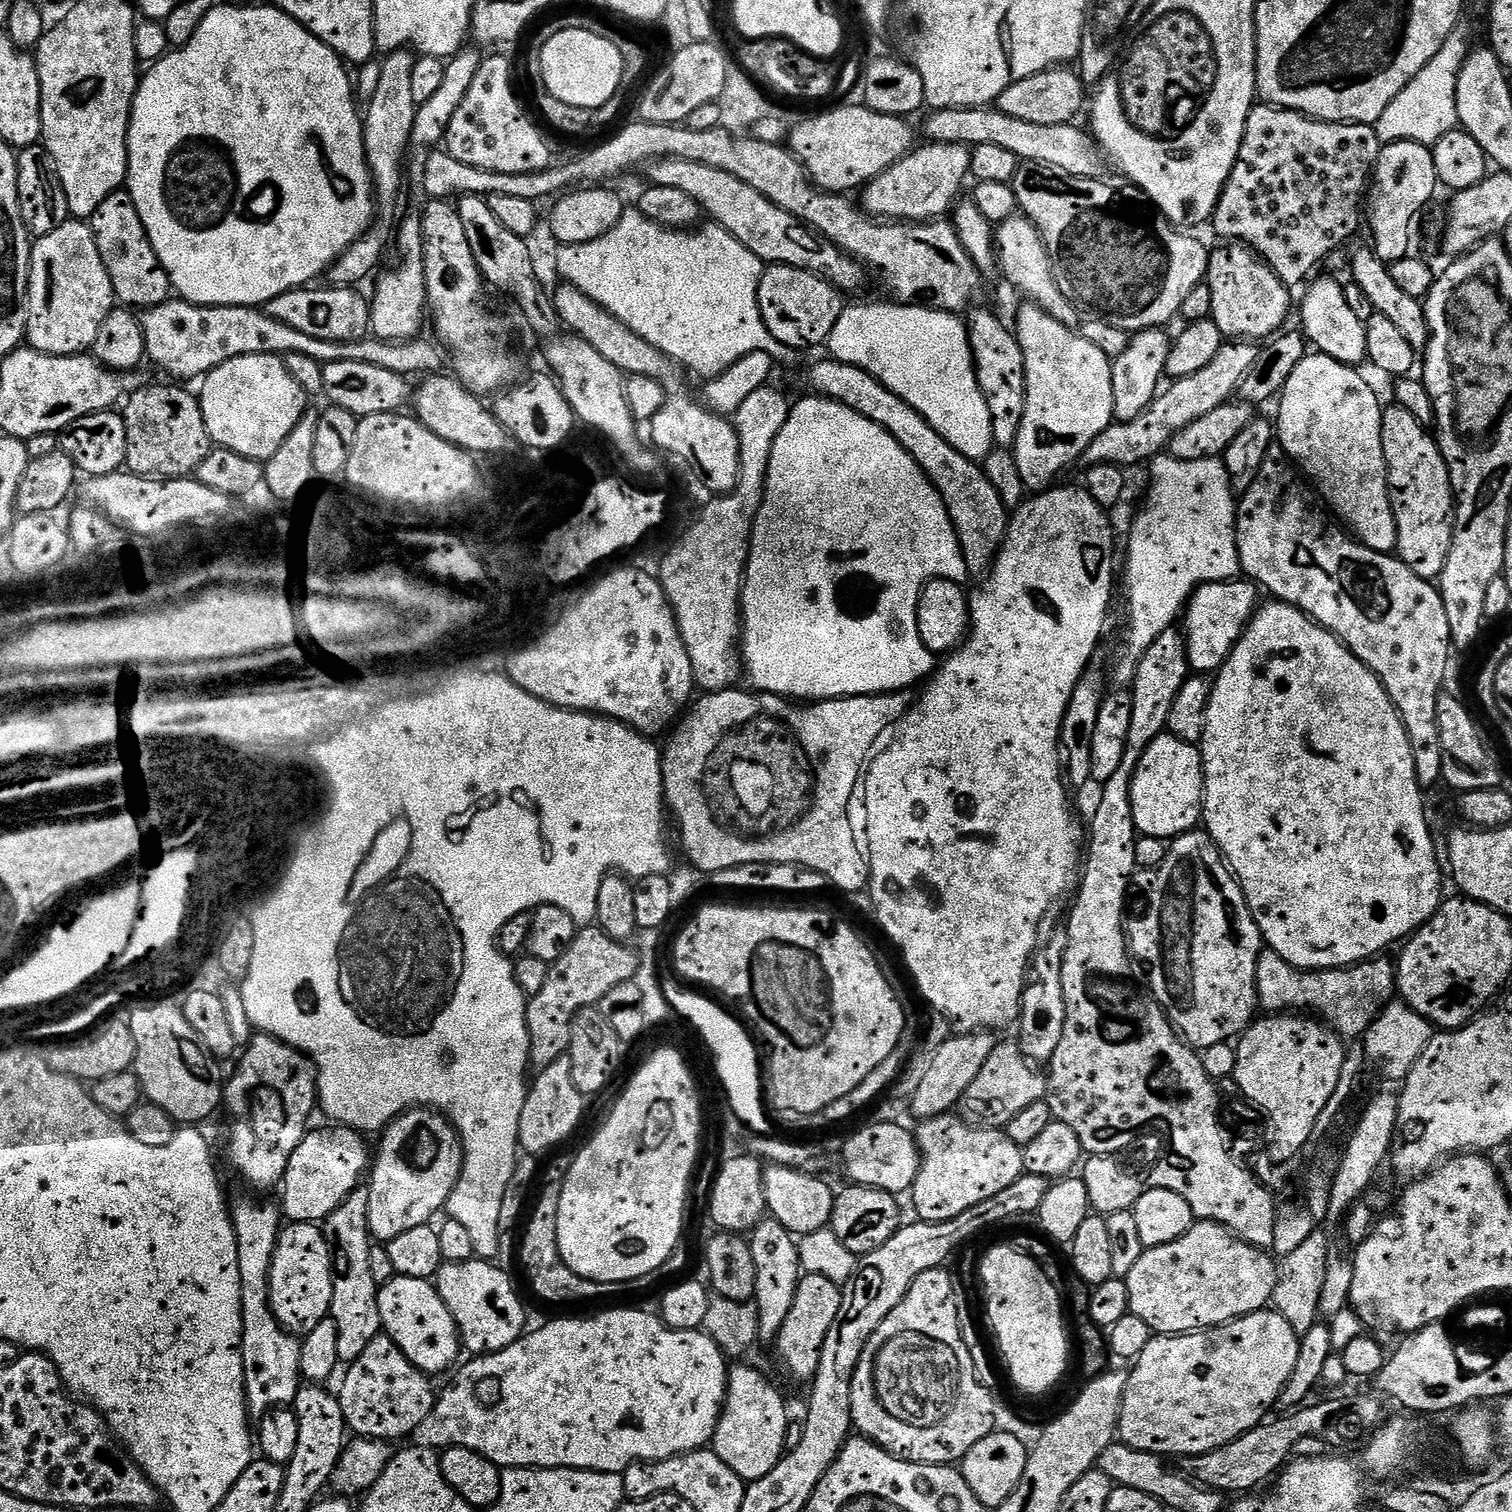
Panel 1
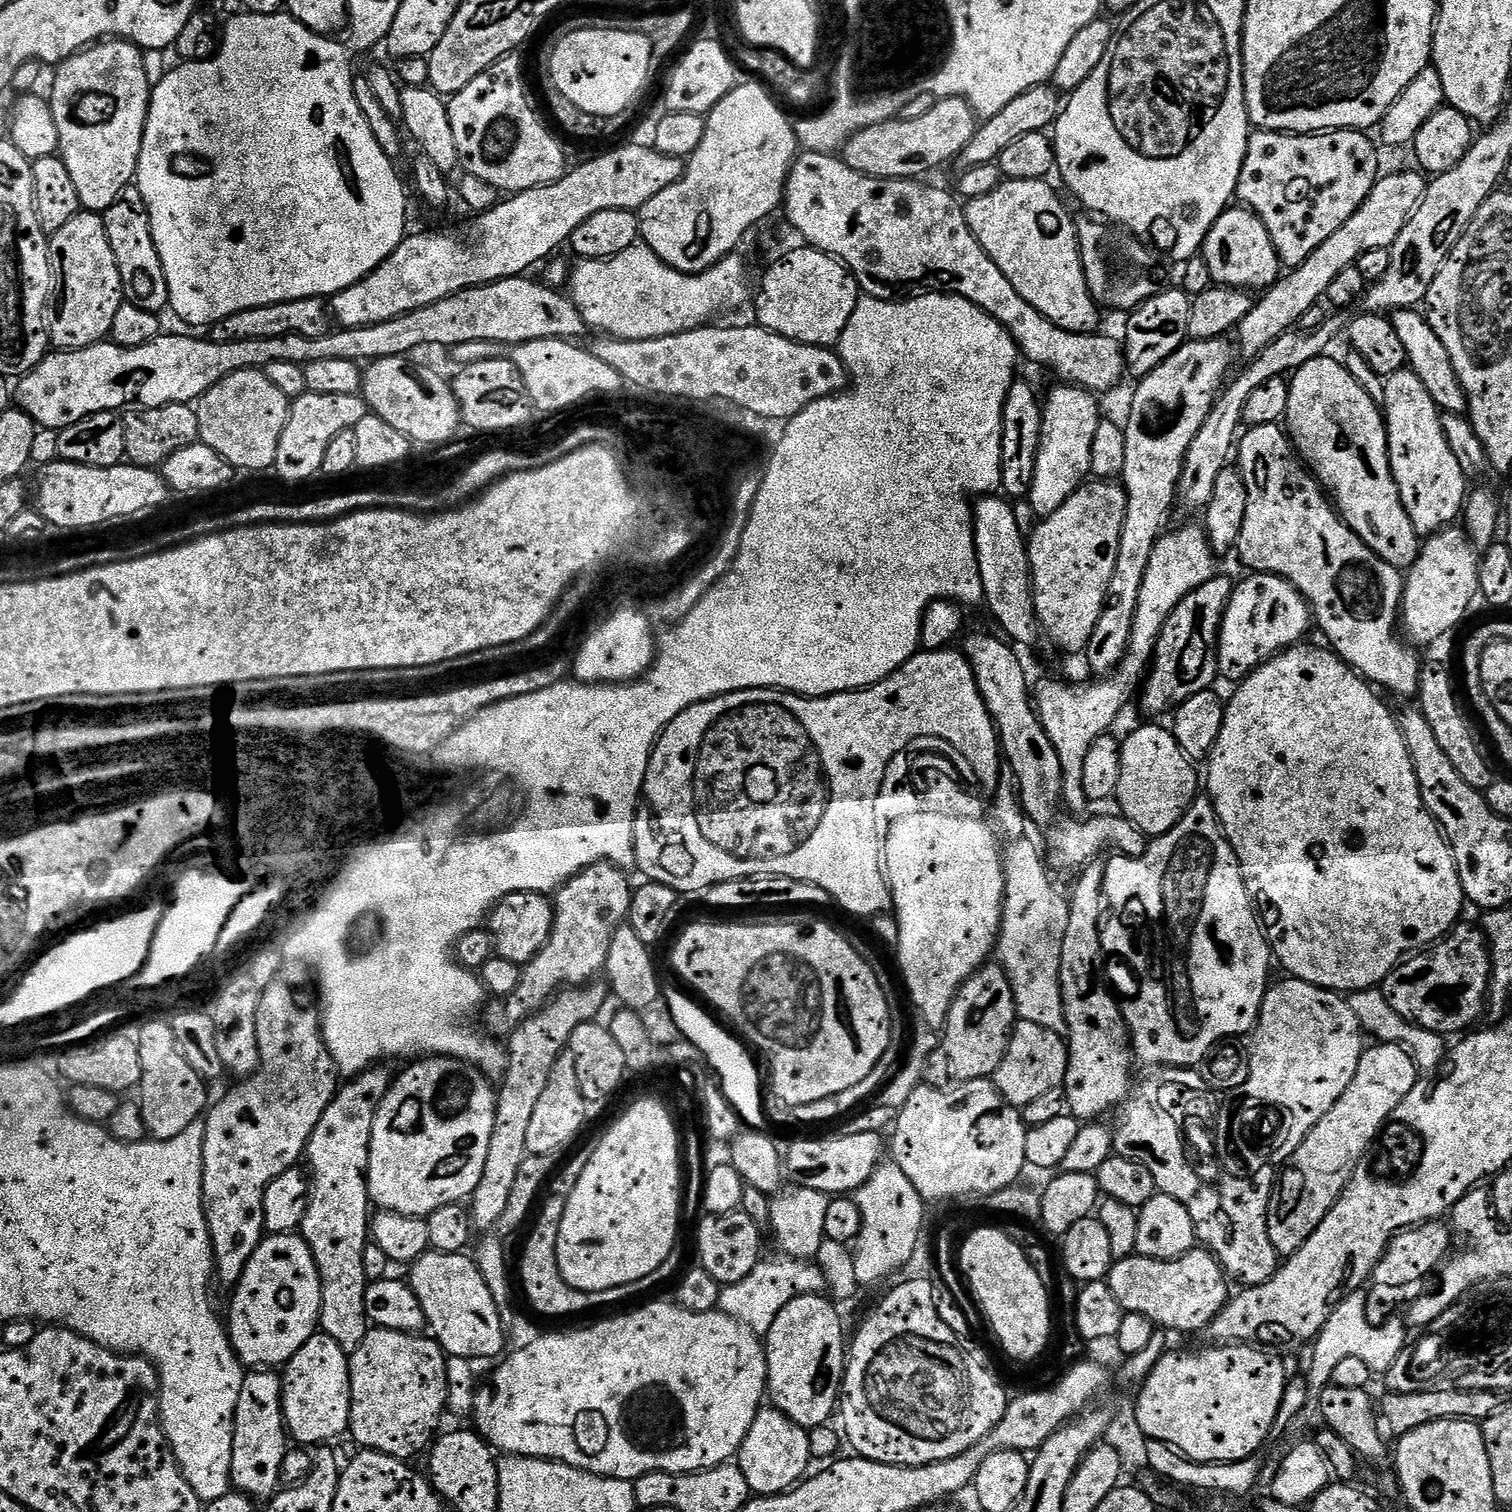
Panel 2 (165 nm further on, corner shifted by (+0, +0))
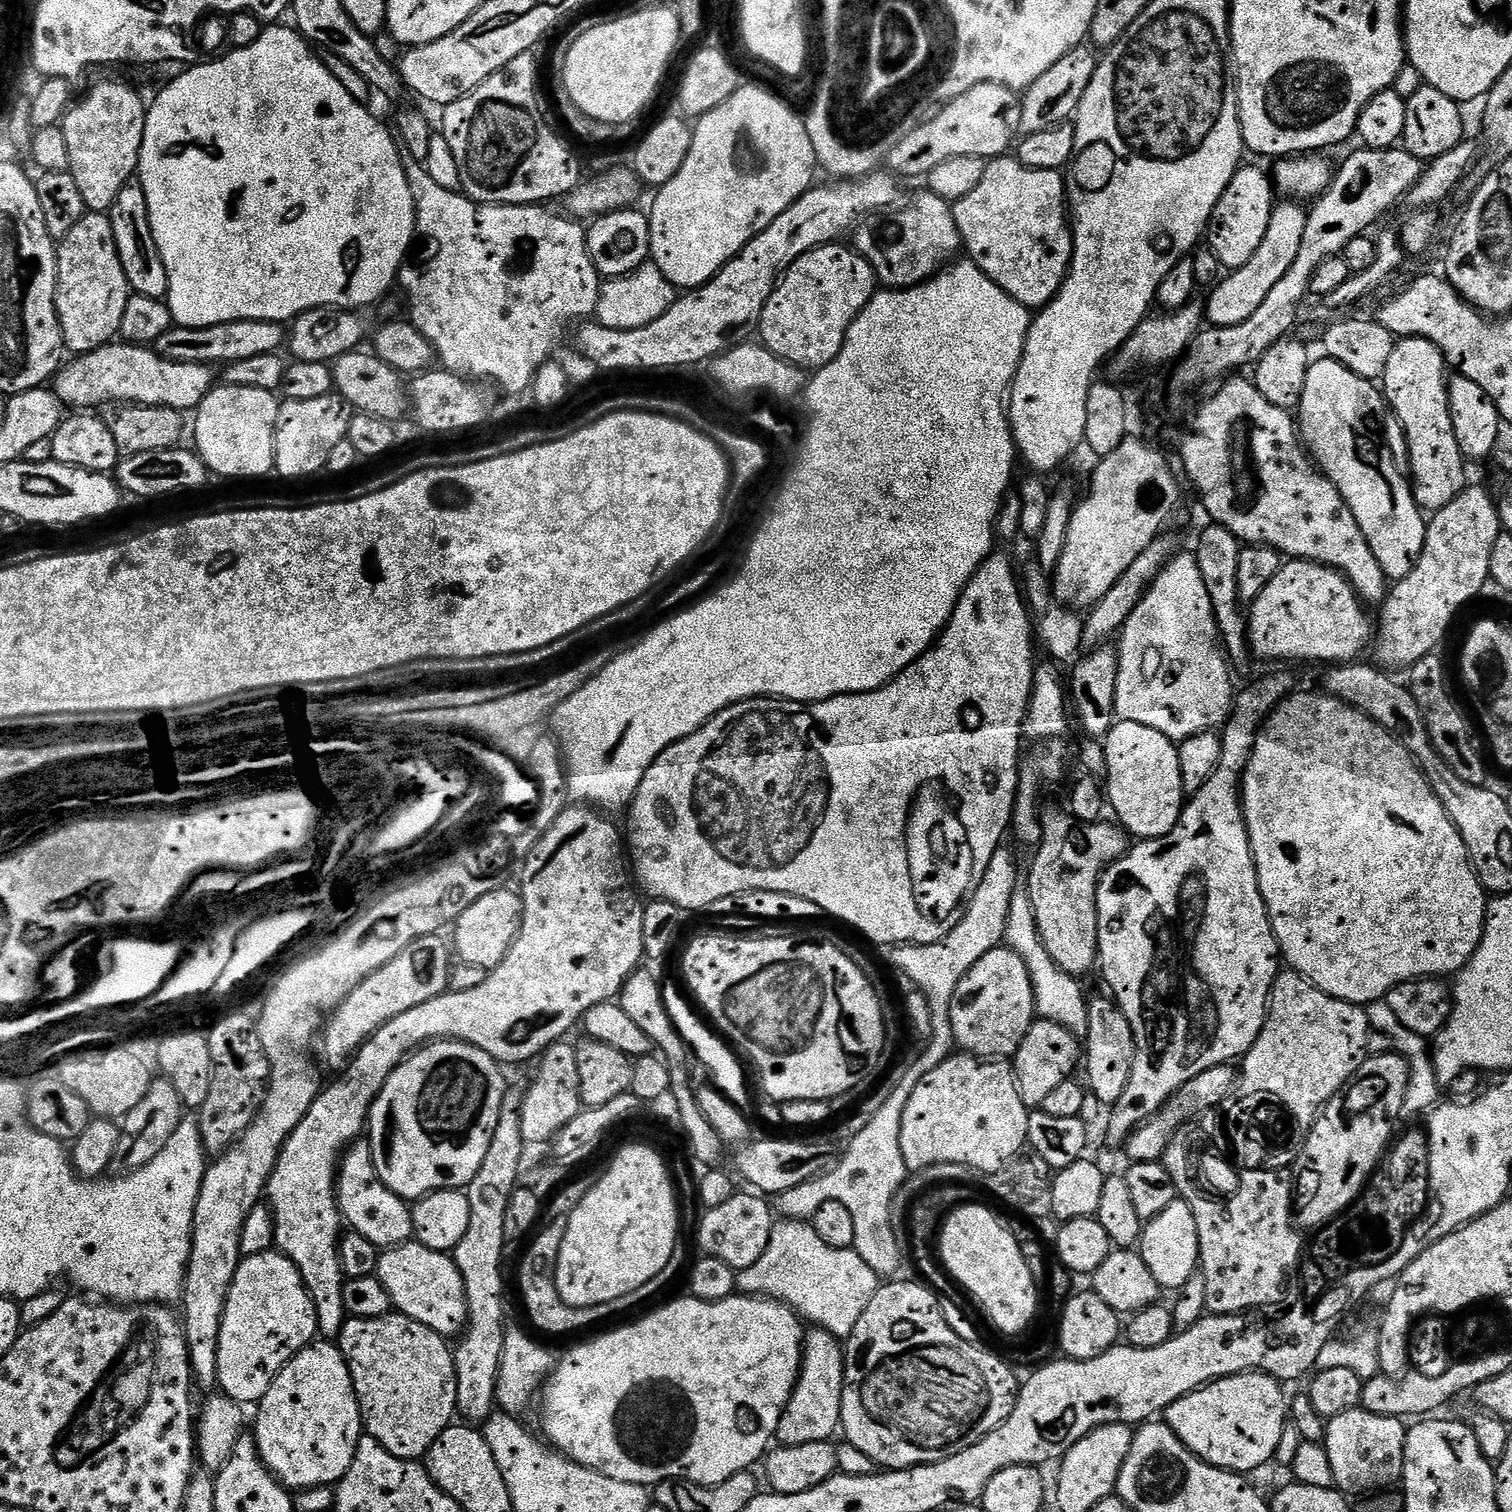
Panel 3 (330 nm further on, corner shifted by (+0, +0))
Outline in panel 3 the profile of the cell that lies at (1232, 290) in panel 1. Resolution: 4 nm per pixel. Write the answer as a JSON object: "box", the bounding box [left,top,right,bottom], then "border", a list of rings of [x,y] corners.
{"box":[1206,164,1278,270],"border":[[[1247,164],[1237,168],[1234,178],[1230,178],[1222,198],[1218,198],[1214,206],[1206,229],[1207,247],[1212,249],[1224,270],[1246,266],[1246,262],[1258,254],[1258,246],[1262,246],[1262,238],[1266,238],[1266,226],[1270,226],[1270,214],[1278,200],[1271,175]]]}

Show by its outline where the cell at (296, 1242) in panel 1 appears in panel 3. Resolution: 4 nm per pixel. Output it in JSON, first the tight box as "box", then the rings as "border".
{"box":[216,1250,317,1405],"border":[[[278,1250],[243,1257],[222,1318],[216,1375],[219,1391],[237,1405],[259,1405],[274,1378],[317,1336],[316,1308],[296,1264]]]}

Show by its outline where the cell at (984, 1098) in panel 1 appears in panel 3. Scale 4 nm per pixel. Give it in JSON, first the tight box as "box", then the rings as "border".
{"box":[1014,1019,1082,1110],"border":[[[1037,1019],[1030,1026],[1026,1038],[1018,1046],[1014,1057],[1016,1085],[1020,1091],[1022,1102],[1030,1110],[1039,1109],[1046,1102],[1046,1097],[1055,1090],[1061,1082],[1066,1082],[1073,1075],[1076,1063],[1082,1060],[1082,1044],[1066,1026],[1055,1020]]]}

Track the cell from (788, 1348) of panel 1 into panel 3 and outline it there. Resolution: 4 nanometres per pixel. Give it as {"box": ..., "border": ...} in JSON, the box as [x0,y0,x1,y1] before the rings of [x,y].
{"box":[775,1327,844,1448],"border":[[[813,1327],[804,1337],[804,1351],[800,1357],[800,1377],[796,1379],[796,1388],[792,1391],[790,1402],[784,1411],[784,1417],[778,1422],[775,1439],[783,1447],[793,1448],[803,1444],[813,1444],[823,1440],[831,1441],[840,1428],[840,1407],[844,1389],[844,1348],[837,1337],[831,1336],[824,1328]]]}

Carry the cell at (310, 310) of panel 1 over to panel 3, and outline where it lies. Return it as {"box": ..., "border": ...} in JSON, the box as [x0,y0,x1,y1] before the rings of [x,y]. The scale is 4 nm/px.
{"box":[154,320,286,364],"border":[[[235,320],[205,328],[182,328],[173,326],[162,338],[158,338],[154,350],[165,360],[194,362],[195,364],[243,364],[250,358],[279,353],[286,340],[286,328],[275,320]]]}

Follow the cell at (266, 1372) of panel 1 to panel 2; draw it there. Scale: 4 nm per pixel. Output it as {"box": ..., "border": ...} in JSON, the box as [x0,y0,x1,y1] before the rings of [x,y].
{"box":[230,1370,290,1501],"border":[[[272,1370],[249,1371],[242,1382],[235,1412],[234,1446],[230,1453],[232,1488],[257,1501],[267,1501],[281,1487],[282,1462],[290,1447],[284,1423],[284,1385],[281,1377]]]}

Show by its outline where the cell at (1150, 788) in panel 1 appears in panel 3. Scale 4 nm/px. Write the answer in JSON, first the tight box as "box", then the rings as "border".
{"box":[1102,719,1186,840],"border":[[[1117,719],[1102,743],[1108,771],[1106,800],[1111,811],[1112,808],[1116,811],[1115,819],[1125,832],[1140,840],[1157,840],[1170,834],[1186,803],[1182,766],[1178,766],[1179,747],[1166,734],[1150,730],[1150,726],[1142,726],[1142,722],[1122,719]]]}

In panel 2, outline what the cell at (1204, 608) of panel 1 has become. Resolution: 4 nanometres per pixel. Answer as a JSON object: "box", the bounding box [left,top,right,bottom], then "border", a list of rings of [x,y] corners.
{"box":[1216,574,1314,680],"border":[[[1248,574],[1244,581],[1237,583],[1232,592],[1232,598],[1224,611],[1223,622],[1220,624],[1220,640],[1216,643],[1218,654],[1218,666],[1220,676],[1225,680],[1245,680],[1255,668],[1279,656],[1285,648],[1294,648],[1305,639],[1304,636],[1314,624],[1311,608],[1304,600],[1304,595],[1295,588],[1289,580],[1281,576],[1269,576],[1267,574]]]}

